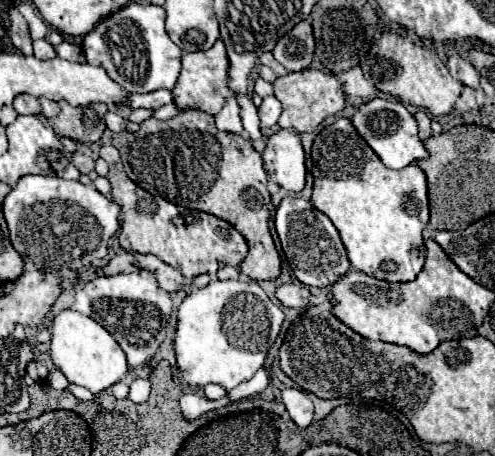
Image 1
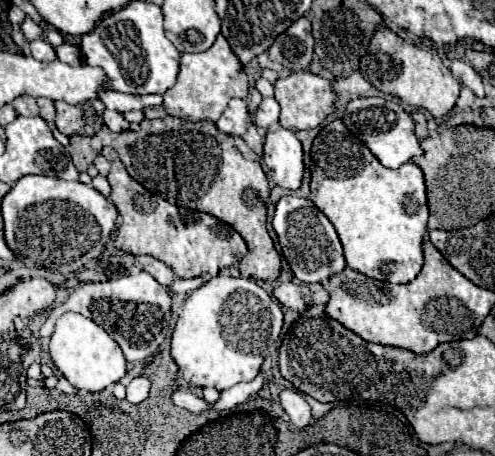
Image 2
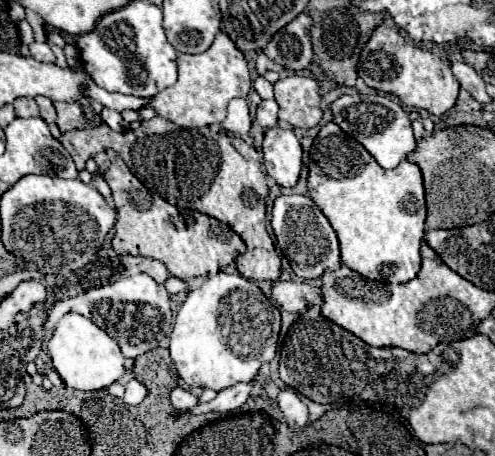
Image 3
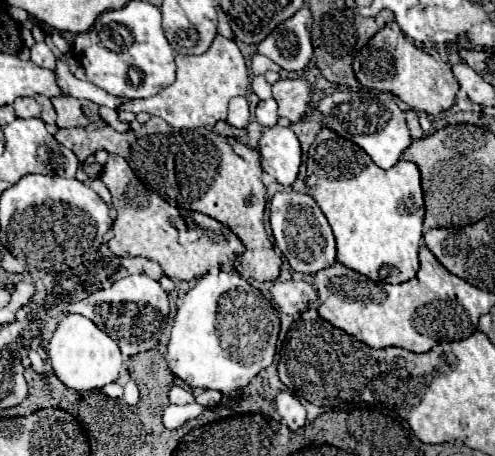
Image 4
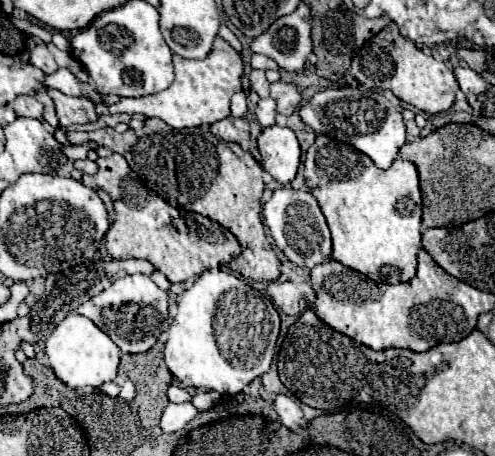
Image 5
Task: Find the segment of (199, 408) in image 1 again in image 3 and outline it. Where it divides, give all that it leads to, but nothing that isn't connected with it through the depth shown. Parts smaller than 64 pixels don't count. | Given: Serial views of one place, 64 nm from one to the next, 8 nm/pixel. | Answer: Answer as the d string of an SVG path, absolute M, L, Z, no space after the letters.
M174 388L170 392L170 400L172 400L174 408L178 408L178 410L192 410L198 404L198 396L184 388Z

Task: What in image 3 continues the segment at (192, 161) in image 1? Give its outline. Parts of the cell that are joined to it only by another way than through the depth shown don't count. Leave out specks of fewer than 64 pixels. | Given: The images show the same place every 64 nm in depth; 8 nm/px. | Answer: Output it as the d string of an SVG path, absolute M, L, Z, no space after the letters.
M162 116L142 122L138 130L114 132L106 124L100 124L92 130L64 132L62 138L62 146L70 152L78 170L84 170L88 158L112 148L150 192L160 194L178 208L198 210L228 224L248 246L246 254L236 258L236 268L244 278L280 278L281 258L266 232L266 176L252 148L244 158L232 144L232 136L212 132L210 126L180 128Z

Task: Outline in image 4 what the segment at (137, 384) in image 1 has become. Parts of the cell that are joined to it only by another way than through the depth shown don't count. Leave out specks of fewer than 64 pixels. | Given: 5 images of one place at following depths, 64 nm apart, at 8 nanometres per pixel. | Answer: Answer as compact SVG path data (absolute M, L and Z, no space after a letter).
M130 380L126 386L124 386L124 402L126 404L136 404L138 400L140 400L140 390L138 390L138 386L136 386L136 382L134 380Z

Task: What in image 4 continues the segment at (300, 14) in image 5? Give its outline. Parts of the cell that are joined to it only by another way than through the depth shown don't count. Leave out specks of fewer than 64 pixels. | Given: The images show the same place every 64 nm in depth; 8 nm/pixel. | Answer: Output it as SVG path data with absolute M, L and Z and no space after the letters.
M304 6L292 18L282 22L272 34L260 42L258 54L268 56L284 70L300 72L308 66L312 58L312 40L310 40L312 16Z

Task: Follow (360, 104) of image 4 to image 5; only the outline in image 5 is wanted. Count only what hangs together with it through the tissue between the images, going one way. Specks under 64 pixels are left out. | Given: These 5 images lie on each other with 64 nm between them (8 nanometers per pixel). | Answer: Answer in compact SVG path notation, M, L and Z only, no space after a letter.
M360 88L322 90L314 94L310 102L302 104L300 116L302 122L306 122L318 134L324 134L326 130L336 140L352 144L356 150L368 154L378 168L388 168L398 158L400 148L406 144L406 128L402 114L380 92L364 92Z

